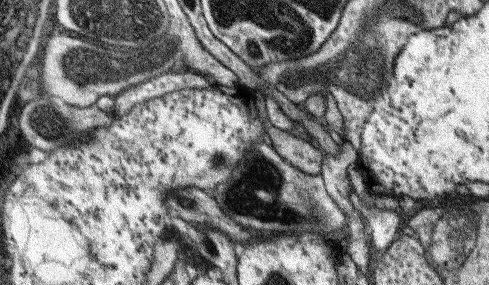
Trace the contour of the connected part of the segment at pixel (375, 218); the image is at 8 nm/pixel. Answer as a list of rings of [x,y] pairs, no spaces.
[[[352,189],[349,192],[350,203],[357,209],[362,218],[366,220],[370,230],[370,246],[378,252],[385,252],[398,237],[398,226],[400,226],[400,215],[404,213],[402,208],[380,210],[375,206],[368,207],[360,196]]]

